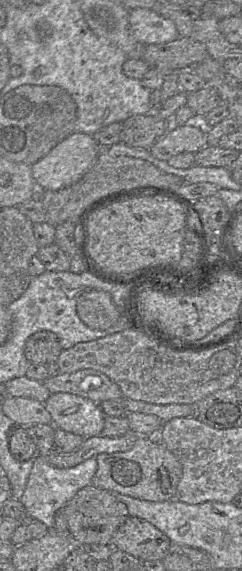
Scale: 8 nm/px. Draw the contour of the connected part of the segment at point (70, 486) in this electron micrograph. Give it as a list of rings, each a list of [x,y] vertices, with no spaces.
[[[38,456],[34,460],[25,491],[20,499],[26,516],[37,519],[49,529],[53,529],[56,512],[62,509],[79,490],[92,484],[96,470],[96,457],[91,457],[71,468],[58,468],[51,465],[44,456]]]

